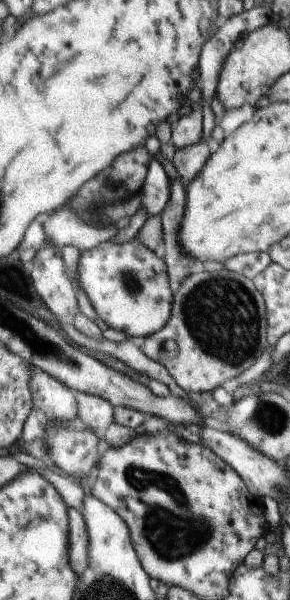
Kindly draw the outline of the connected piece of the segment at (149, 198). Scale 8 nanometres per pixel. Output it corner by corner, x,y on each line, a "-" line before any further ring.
154,157
148,164
146,180
144,180
142,190
142,208
146,212
146,218
156,216
166,208
170,200
171,179
164,170
164,167

